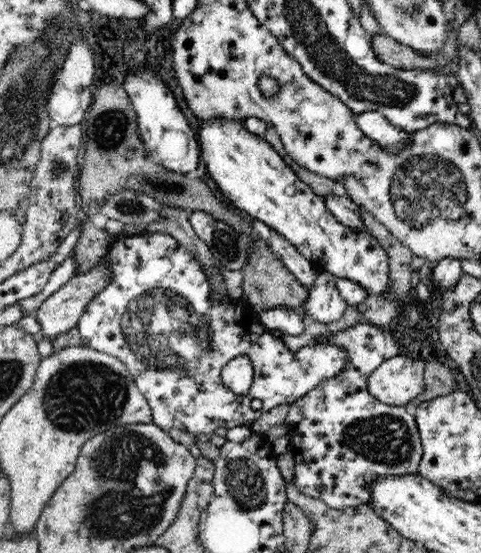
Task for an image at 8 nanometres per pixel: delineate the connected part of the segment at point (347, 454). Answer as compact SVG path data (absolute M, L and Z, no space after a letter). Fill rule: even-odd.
M357 324L347 331L329 334L328 342L337 344L347 352L343 369L323 381L291 403L286 416L290 446L289 465L293 471L293 482L302 494L324 501L333 509L367 504L370 501L370 485L377 476L419 474L419 462L423 448L418 425L412 410L405 406L395 407L383 404L370 394L367 380L386 359L399 355L401 348L389 331L371 324Z

